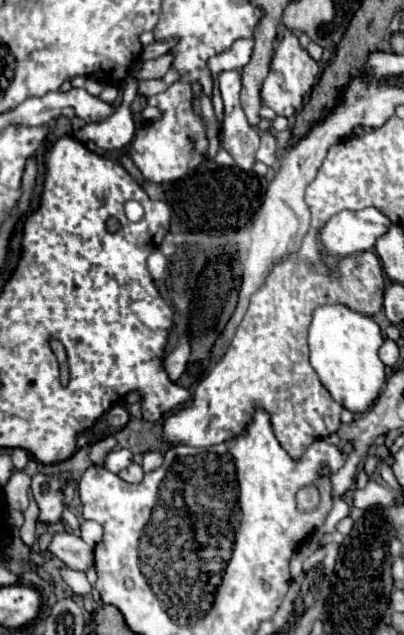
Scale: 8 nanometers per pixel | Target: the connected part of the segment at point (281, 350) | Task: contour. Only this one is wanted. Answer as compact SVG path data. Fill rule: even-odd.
M363 251L355 257L345 257L337 261L333 269L327 273L317 273L309 263L301 261L295 253L287 257L287 261L277 263L267 275L263 287L251 295L249 309L237 327L237 333L223 355L211 370L195 387L189 407L169 415L163 425L163 437L175 445L191 445L191 447L207 447L217 445L217 433L227 431L229 435L239 435L243 427L251 421L255 409L263 409L271 417L271 427L281 443L281 447L291 455L291 459L299 461L303 451L317 439L323 439L335 433L341 425L343 407L331 399L327 389L321 385L317 373L309 363L307 349L307 329L311 325L311 315L315 307L343 303L361 315L373 317L381 311L379 307L379 287L381 287L381 305L383 305L383 267L379 257L373 251Z

